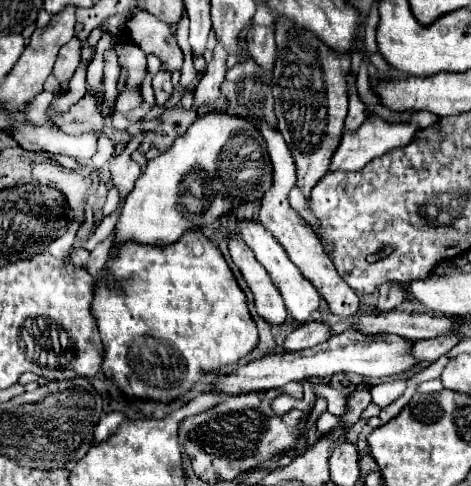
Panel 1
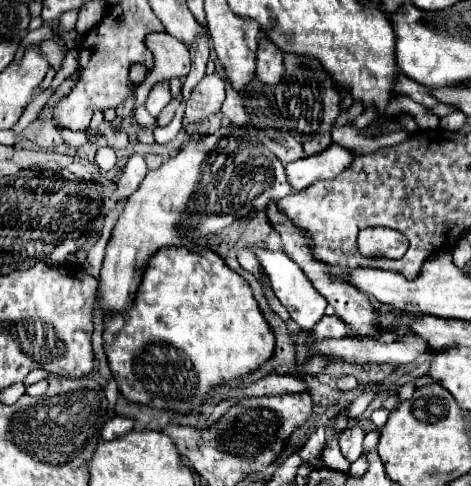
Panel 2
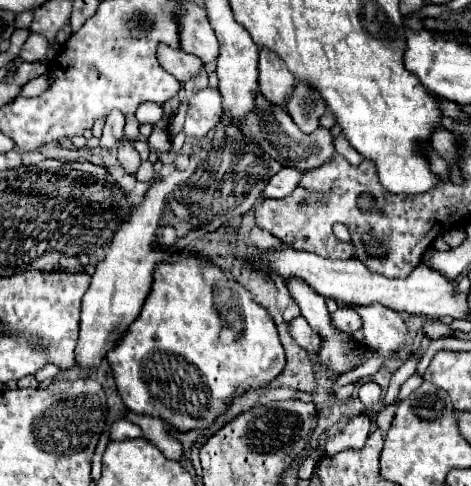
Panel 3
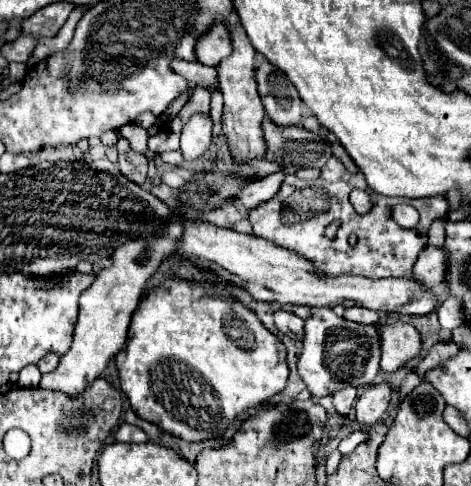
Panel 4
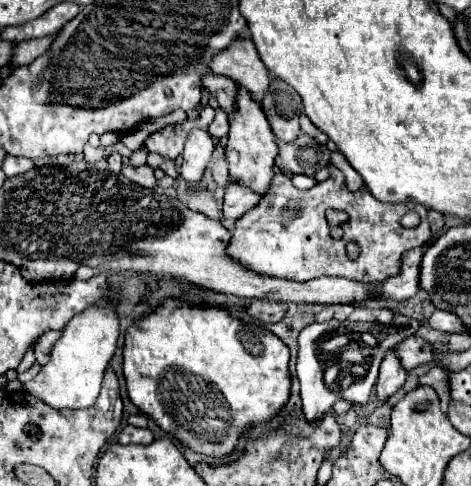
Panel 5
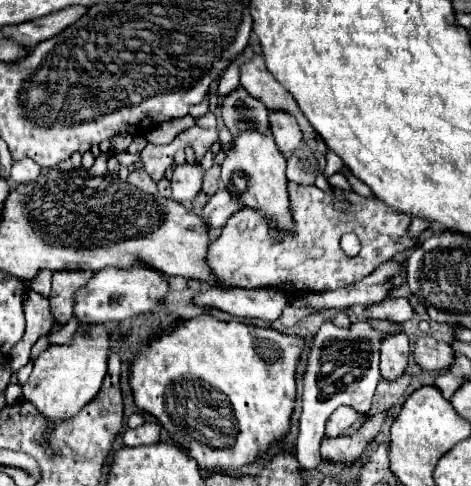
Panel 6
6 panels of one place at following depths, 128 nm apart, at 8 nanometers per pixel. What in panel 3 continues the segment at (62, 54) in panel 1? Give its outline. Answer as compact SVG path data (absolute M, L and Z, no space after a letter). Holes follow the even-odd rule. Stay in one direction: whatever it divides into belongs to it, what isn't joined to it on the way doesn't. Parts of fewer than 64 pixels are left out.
M30 34L26 40L26 54L22 56L22 60L44 60L46 58L46 50L48 50L48 38L44 34Z

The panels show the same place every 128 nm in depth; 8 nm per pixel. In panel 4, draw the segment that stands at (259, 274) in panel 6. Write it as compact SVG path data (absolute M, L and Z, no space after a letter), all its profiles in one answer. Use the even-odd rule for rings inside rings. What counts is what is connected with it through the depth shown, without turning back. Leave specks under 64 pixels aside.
M330 158L326 166L320 170L320 178L314 182L306 182L298 176L286 176L280 192L250 210L250 222L254 226L254 234L268 238L288 250L300 252L304 258L312 260L324 274L360 274L368 278L400 278L412 272L412 266L418 254L424 250L428 242L430 224L446 216L448 198L444 194L430 196L422 200L410 200L410 204L420 212L420 222L414 230L400 228L390 214L390 200L374 194L374 190L366 184L364 174L350 174L338 158ZM354 190L366 190L374 196L376 206L370 214L360 216L352 210L348 194ZM332 222L338 224L338 234L334 240L326 238L326 226ZM350 234L356 234L356 246L348 244Z

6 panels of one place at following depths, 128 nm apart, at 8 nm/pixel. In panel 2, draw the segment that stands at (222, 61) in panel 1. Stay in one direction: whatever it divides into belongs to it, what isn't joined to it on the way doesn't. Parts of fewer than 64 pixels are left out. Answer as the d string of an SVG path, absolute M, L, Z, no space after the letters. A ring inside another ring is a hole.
M204 76L200 80L188 102L186 102L186 120L202 122L212 114L218 114L224 102L224 80L220 76Z

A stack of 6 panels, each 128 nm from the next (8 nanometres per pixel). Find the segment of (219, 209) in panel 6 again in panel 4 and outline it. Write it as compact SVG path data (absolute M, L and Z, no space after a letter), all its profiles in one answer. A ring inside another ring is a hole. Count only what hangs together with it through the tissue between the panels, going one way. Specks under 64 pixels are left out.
M282 172L270 174L270 176L262 178L262 180L258 180L258 182L252 182L252 184L248 184L248 186L240 192L240 196L234 198L234 204L242 204L242 206L246 206L248 210L252 210L252 208L256 208L258 204L262 204L262 202L270 200L272 196L276 196L276 192L280 190L280 184L282 184L282 182L284 182L284 174L282 174Z

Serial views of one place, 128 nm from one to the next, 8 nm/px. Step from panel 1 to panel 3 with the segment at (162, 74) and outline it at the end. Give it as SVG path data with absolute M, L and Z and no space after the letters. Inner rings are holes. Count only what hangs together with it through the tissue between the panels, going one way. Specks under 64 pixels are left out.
M144 102L136 110L138 122L158 122L162 118L162 106L154 102Z

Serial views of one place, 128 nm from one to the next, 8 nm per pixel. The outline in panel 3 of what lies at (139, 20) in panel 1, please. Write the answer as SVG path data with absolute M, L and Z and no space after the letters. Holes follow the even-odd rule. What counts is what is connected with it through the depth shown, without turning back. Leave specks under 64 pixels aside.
M166 44L158 46L158 62L166 72L176 76L180 82L194 78L198 74L198 70L202 68L202 62L198 60L198 56L186 54L182 50L174 50ZM127 115L126 123L124 127L124 134L127 138L133 140L136 136L140 134L139 132L139 122L135 115Z

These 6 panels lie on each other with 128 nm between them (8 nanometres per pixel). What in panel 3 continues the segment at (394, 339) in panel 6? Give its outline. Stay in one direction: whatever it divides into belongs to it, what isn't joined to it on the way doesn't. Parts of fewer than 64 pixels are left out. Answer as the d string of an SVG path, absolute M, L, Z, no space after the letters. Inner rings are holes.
M364 382L358 390L358 398L364 406L374 406L380 402L380 386L374 382ZM362 414L346 424L344 430L330 436L326 442L326 454L334 456L342 450L360 450L366 444L366 438L370 434L370 418L368 414Z

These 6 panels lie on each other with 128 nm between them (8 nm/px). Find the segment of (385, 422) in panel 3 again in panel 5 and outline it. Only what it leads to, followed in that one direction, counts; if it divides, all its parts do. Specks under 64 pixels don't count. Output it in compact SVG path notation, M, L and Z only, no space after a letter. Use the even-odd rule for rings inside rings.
M434 366L434 368L430 368L424 376L418 378L418 384L428 384L428 386L432 386L432 388L438 392L442 412L446 414L446 412L448 412L448 402L450 402L450 392L448 392L448 372L442 370L442 368L438 368L438 366Z

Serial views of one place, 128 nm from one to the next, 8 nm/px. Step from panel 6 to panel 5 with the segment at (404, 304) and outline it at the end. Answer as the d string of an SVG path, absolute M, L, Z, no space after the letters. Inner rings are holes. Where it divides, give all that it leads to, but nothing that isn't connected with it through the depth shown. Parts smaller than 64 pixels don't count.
M356 308L348 316L348 320L352 320L352 322L358 322L358 320L362 320L362 322L388 322L392 318L394 318L394 314L388 308Z

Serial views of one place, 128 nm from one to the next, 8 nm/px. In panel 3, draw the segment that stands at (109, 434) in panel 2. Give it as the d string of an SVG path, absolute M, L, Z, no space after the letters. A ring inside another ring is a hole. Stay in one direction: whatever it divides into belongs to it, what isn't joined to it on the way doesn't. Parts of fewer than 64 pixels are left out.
M122 418L122 420L116 420L116 422L112 424L112 428L110 428L110 438L112 438L112 440L140 438L140 436L142 436L142 430L140 430L136 424L128 422L126 418Z

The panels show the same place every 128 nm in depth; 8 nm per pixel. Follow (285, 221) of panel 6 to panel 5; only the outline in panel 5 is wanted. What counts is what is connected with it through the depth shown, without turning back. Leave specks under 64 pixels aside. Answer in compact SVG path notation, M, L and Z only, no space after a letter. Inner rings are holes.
M236 86L234 104L236 104L236 112L228 118L230 132L228 132L228 144L226 144L226 160L230 164L230 174L240 180L240 186L252 188L254 192L260 192L262 196L264 192L268 192L270 180L274 176L272 166L278 154L278 146L274 142L274 134L262 112L262 106L258 104L258 100L252 98L252 94L246 88Z

